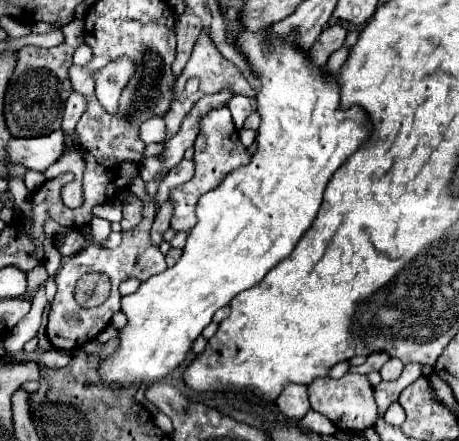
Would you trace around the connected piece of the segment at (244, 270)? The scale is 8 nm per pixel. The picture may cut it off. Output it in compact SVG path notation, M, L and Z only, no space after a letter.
M269 28L261 32L245 32L237 50L247 58L257 80L263 82L257 94L257 112L261 116L261 128L257 132L259 148L247 166L233 170L219 188L201 196L197 204L199 220L189 232L179 262L145 280L135 294L121 298L121 312L127 316L127 324L119 328L117 350L99 362L99 378L103 384L149 386L175 370L185 360L195 338L211 322L213 314L227 306L239 292L259 284L275 264L293 252L299 236L315 220L323 200L323 190L333 172L371 136L365 112L357 106L337 110L337 82L333 78L325 78L321 70L309 62L307 54L293 46L291 38L277 40Z

